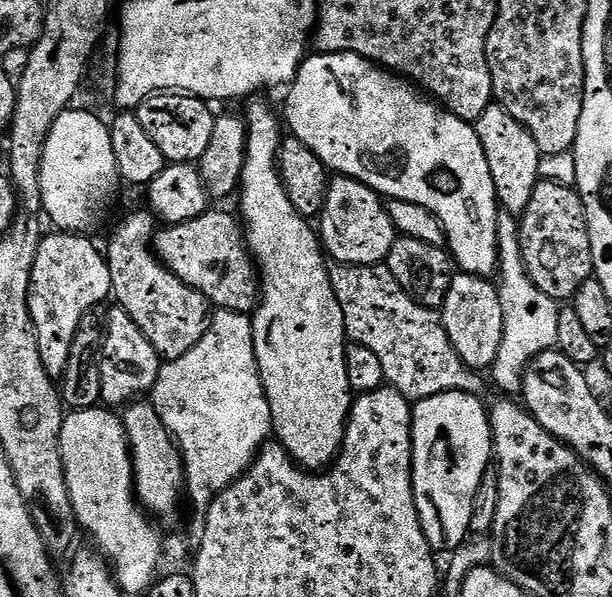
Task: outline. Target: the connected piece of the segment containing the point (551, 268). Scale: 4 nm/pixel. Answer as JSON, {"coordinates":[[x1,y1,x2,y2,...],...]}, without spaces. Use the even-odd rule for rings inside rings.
{"coordinates":[[538,180,531,201,519,217,522,261,539,291,565,303,576,297,579,287,594,276,589,224,576,188,545,180]]}

